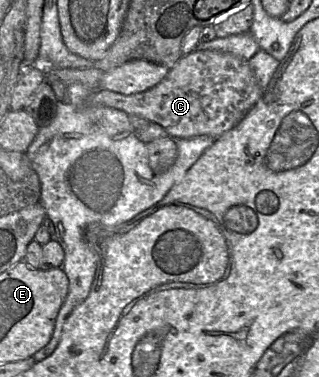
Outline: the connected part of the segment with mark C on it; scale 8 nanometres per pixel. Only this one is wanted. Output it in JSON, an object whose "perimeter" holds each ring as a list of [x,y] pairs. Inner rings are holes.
{"perimeter":[[[195,49],[183,55],[154,87],[131,95],[100,88],[91,96],[91,103],[157,123],[173,139],[202,135],[218,138],[242,121],[263,92],[248,61],[226,52]]]}

